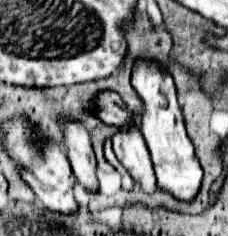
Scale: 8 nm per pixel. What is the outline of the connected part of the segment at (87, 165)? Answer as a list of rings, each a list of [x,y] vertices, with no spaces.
[[[62,122],[64,144],[68,148],[68,160],[72,164],[72,172],[78,178],[80,186],[98,192],[98,176],[96,176],[96,156],[92,150],[90,134],[78,122]]]

